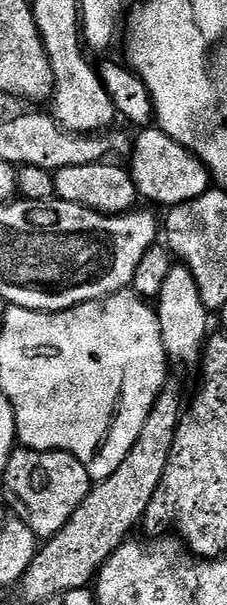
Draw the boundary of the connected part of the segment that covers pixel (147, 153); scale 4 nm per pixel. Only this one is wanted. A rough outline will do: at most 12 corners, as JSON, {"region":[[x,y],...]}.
{"region":[[157,126],[132,143],[144,201],[170,208],[210,189],[210,170]]}

